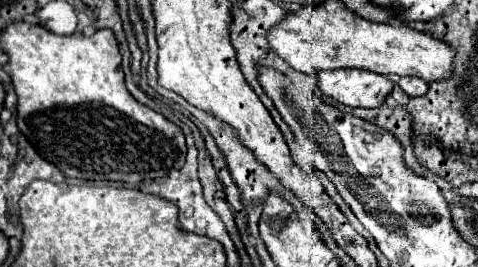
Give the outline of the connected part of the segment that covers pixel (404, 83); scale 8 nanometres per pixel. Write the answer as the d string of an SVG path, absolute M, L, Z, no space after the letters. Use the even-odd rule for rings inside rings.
M402 77L398 85L410 95L410 97L420 97L428 91L428 81L422 81L420 77Z

